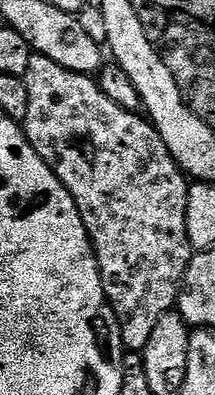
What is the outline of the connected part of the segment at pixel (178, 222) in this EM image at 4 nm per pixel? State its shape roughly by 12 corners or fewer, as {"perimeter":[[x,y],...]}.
{"perimeter":[[38,53],[28,141],[125,350],[177,308],[189,178],[139,112]]}

